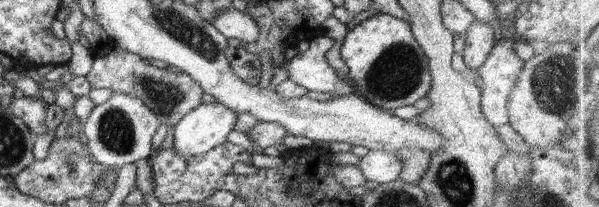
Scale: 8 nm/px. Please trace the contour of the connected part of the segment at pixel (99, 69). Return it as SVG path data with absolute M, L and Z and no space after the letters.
M113 46L111 52L103 56L94 56L89 73L85 75L91 89L109 88L113 93L129 94L139 98L154 114L160 124L169 128L175 126L191 110L198 108L203 102L201 96L204 90L187 74L175 73L169 68L158 68L137 54L131 54L119 46Z

